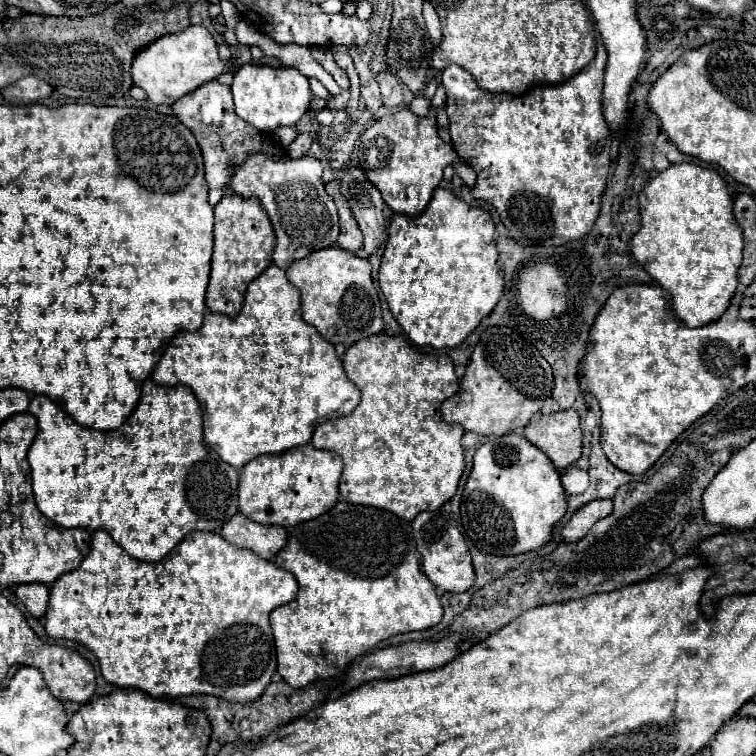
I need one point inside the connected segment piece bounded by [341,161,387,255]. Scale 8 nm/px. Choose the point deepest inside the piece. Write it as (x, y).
(365, 200)

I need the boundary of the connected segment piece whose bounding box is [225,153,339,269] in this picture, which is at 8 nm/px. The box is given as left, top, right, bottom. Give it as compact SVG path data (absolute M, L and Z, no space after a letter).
M253 153L241 165L233 165L233 173L225 189L239 197L255 197L265 207L277 237L273 263L281 269L311 251L331 247L339 235L339 217L333 199L327 195L321 181L321 163L315 157L303 155L299 159L275 157L267 153Z

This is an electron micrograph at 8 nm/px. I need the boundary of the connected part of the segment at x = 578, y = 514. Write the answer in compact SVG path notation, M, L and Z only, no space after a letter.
M601 499L601 501L591 501L577 509L573 517L561 527L561 539L563 541L581 541L589 529L599 521L601 517L607 517L611 513L611 499Z

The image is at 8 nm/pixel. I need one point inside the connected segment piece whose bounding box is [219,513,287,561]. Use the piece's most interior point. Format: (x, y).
(266, 541)

